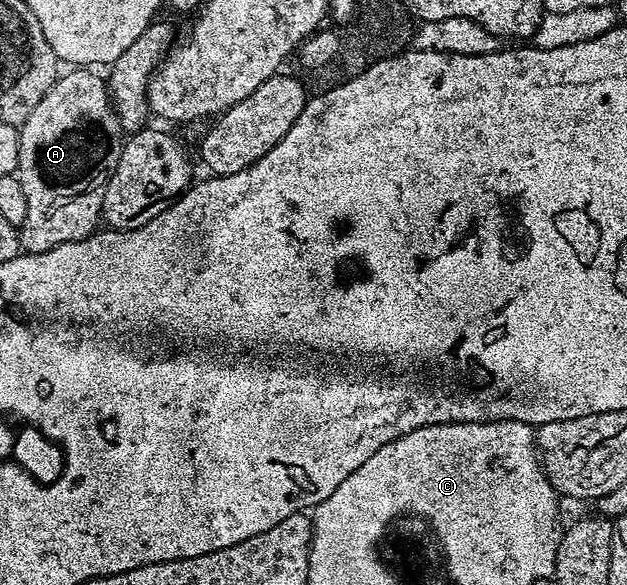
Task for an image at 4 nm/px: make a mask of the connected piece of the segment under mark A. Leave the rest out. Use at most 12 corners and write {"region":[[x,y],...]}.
{"region":[[74,68],[18,131],[28,254],[99,229],[124,131]]}

